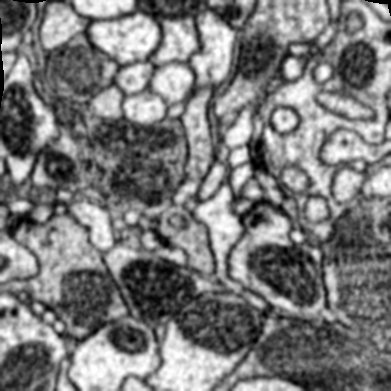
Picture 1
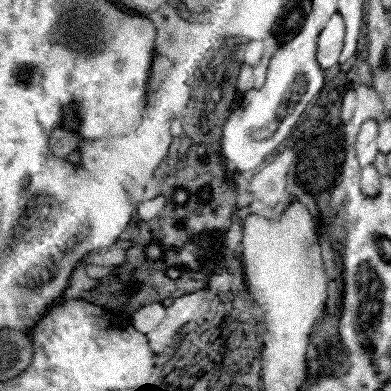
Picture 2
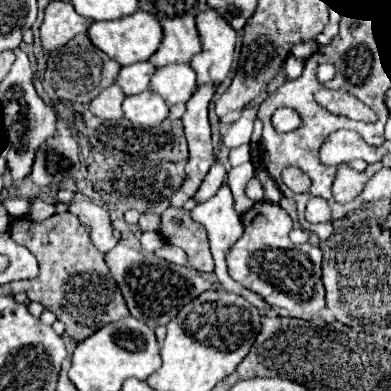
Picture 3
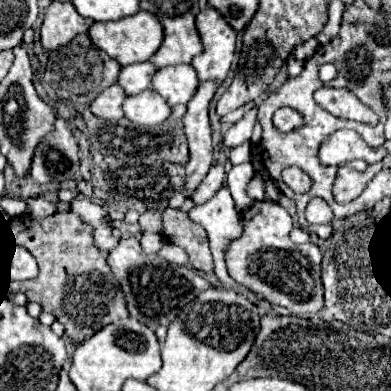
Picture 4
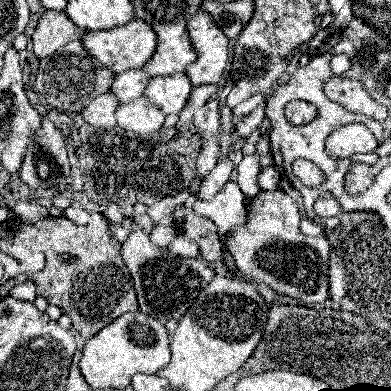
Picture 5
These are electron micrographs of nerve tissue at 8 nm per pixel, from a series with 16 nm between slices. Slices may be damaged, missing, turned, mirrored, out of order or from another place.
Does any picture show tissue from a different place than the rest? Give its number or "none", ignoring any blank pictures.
2

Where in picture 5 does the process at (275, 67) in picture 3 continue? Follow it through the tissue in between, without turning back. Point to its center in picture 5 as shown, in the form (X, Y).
(282, 20)

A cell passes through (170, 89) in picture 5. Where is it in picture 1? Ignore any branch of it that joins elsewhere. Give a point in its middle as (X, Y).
(174, 82)

